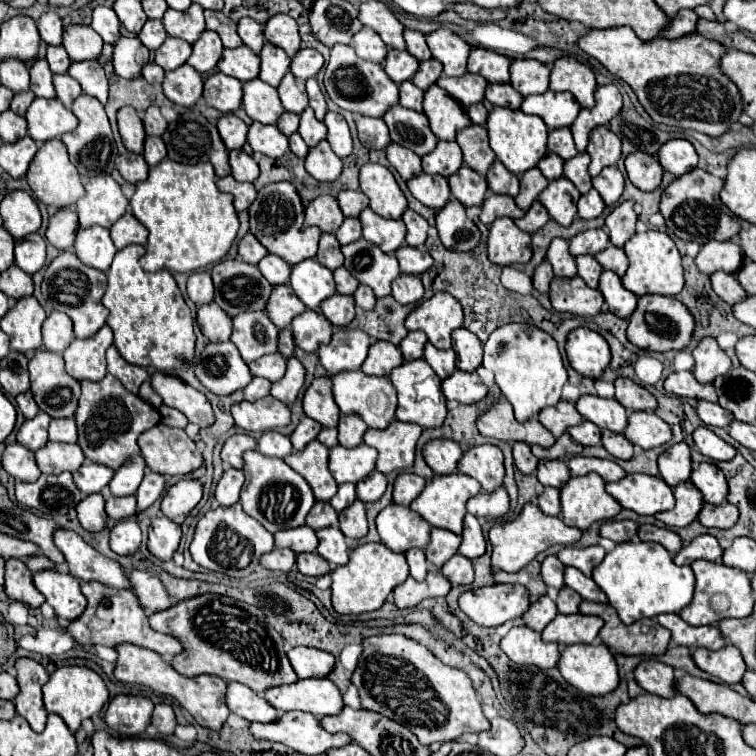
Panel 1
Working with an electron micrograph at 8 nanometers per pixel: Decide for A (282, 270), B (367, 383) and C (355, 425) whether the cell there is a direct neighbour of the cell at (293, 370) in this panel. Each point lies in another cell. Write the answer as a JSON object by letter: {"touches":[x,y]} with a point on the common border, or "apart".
{"A":"apart","B":"apart","C":"apart"}

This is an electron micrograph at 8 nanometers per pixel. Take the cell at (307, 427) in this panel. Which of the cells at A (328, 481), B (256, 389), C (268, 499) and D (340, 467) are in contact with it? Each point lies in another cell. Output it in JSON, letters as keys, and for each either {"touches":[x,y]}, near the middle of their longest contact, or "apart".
{"A":{"touches":[305,445]},"B":"apart","C":"apart","D":"apart"}

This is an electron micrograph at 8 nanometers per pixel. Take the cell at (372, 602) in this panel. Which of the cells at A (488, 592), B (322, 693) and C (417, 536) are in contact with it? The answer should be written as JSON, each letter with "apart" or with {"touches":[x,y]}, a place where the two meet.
{"A":"apart","B":"apart","C":{"touches":[390,549]}}

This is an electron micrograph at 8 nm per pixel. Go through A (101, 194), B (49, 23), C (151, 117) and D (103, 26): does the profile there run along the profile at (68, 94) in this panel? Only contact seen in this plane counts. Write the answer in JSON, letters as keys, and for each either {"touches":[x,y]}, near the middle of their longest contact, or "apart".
{"A":"apart","B":"apart","C":"apart","D":"apart"}

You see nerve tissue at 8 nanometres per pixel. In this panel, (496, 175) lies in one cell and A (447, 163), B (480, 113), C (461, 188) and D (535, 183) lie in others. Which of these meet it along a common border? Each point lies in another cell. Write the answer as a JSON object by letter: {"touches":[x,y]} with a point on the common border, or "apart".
{"A":"apart","B":"apart","C":{"touches":[487,182]},"D":{"touches":[519,187]}}

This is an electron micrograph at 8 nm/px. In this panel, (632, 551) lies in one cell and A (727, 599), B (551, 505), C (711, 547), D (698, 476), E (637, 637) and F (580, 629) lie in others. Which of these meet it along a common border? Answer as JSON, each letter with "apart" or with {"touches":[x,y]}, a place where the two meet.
{"A":{"touches":[694,589]},"B":"apart","C":{"touches":[678,564]},"D":"apart","E":{"touches":[623,621]},"F":"apart"}

